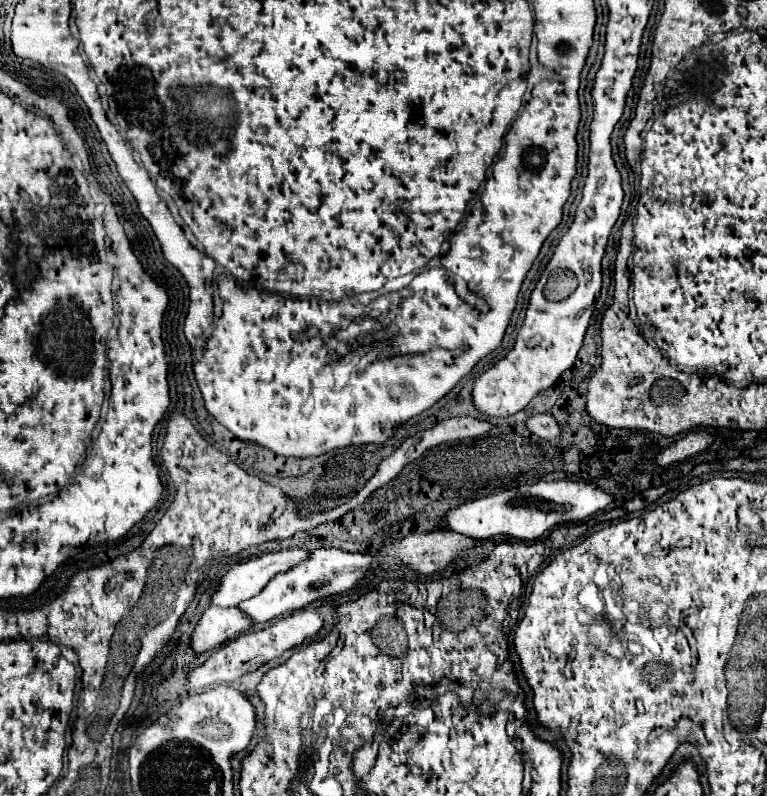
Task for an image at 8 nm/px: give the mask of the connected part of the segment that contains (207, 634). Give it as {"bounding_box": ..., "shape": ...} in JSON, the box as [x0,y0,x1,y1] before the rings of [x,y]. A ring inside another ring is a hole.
{"bounding_box":[191,606,255,652],"shape":[[[209,606],[191,636],[191,648],[195,652],[213,650],[231,640],[233,636],[251,630],[253,626],[255,620],[249,620],[249,616],[245,616],[237,606],[233,608]]]}

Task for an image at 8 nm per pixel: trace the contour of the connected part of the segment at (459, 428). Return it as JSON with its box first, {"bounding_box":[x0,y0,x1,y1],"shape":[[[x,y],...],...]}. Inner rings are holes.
{"bounding_box":[429,416,493,448],"shape":[[[453,416],[437,426],[429,428],[429,448],[437,446],[441,442],[449,440],[461,440],[461,438],[475,438],[483,436],[493,428],[491,422],[481,420],[481,418],[471,418],[471,416]]]}

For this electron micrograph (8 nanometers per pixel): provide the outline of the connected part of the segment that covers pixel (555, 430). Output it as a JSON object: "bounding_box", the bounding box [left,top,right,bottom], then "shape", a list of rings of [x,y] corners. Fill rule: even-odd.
{"bounding_box":[527,414,559,440],"shape":[[[537,414],[537,416],[529,418],[527,428],[545,440],[553,440],[559,434],[559,424],[555,422],[555,418],[551,414]]]}

